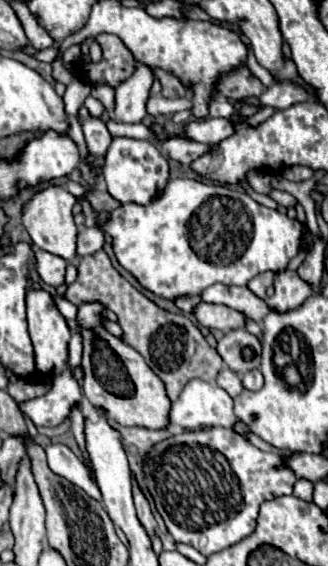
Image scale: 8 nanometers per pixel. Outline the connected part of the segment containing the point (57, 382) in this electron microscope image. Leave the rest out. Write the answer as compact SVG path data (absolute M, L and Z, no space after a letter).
M64 370L54 378L54 386L48 394L20 404L24 416L32 418L36 426L62 424L74 406L82 404L82 386L72 378L70 370Z

